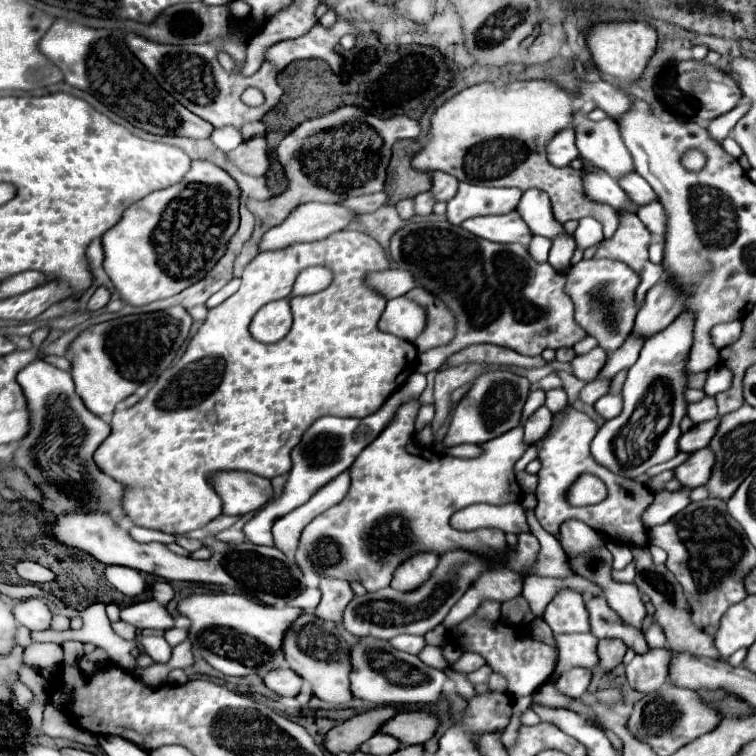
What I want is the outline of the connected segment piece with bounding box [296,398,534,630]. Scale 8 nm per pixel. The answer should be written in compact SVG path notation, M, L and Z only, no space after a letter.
M418 398L404 402L380 436L360 452L350 468L352 484L348 494L340 504L328 508L304 528L296 562L306 572L330 578L352 578L368 592L376 592L390 586L394 570L410 556L420 552L434 552L440 556L462 548L482 556L488 568L470 584L442 624L452 630L470 618L484 600L496 600L504 602L502 622L524 628L534 620L534 614L528 600L522 596L524 578L502 560L506 544L504 532L496 528L460 532L450 526L450 516L470 504L506 504L520 500L522 492L514 476L514 464L526 450L522 426L482 444L484 454L480 458L464 460L420 446L414 448L414 422L418 410Z

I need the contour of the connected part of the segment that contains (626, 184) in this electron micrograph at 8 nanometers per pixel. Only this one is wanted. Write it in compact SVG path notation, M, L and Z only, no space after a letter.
M636 172L632 176L626 176L618 184L620 184L620 188L624 188L624 192L628 192L628 196L632 196L632 200L636 200L638 206L644 206L644 204L650 204L650 202L658 200L658 196L650 188L650 184L646 184Z

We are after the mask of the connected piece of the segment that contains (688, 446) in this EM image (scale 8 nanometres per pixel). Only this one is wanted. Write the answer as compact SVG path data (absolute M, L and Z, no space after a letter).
M714 418L714 420L702 422L702 424L696 424L694 428L690 428L680 438L680 450L682 452L696 452L700 448L706 448L718 430L718 424L720 424L720 418Z

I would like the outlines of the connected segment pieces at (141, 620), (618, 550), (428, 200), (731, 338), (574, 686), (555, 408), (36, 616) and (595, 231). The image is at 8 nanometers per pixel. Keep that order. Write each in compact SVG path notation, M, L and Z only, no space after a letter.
M144 600L144 602L132 604L128 608L122 608L120 620L132 624L138 630L144 630L144 628L168 630L174 626L174 618L156 600Z
M608 542L608 544L606 544L606 548L608 548L608 550L612 552L612 556L614 556L614 564L612 564L612 568L622 570L622 568L626 568L626 566L630 564L630 560L632 560L632 552L630 552L630 548L628 548L628 546Z
M430 192L416 196L414 202L416 202L416 214L420 214L420 216L428 216L428 214L432 214L434 204L436 204L436 200L434 200L434 196L432 196Z
M728 322L728 324L718 324L716 328L712 328L712 342L716 344L716 348L726 348L730 344L734 344L740 338L742 332L742 322Z
M570 668L570 670L564 670L560 676L562 678L556 682L558 690L566 696L580 698L588 690L588 684L592 680L592 670L588 670L588 668Z
M556 388L556 390L550 390L546 392L546 406L556 414L556 412L562 412L566 406L568 406L568 396L562 388Z
M28 598L28 600L18 602L12 608L12 614L18 620L18 624L26 626L28 630L48 630L50 618L52 618L42 598Z
M591 217L582 218L580 224L578 224L578 230L574 232L574 238L576 238L576 244L578 244L580 250L586 250L588 246L594 246L596 242L604 240L600 222L596 222Z

